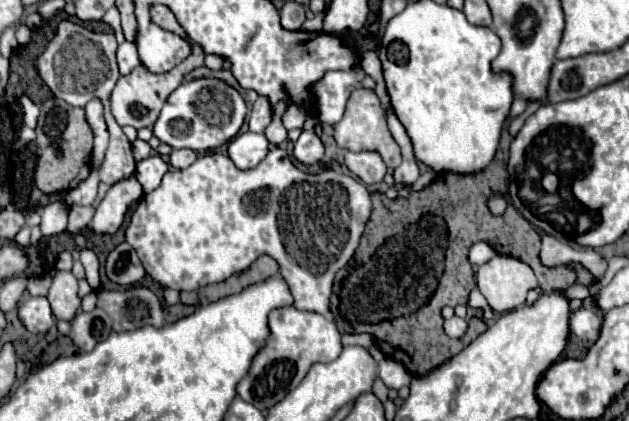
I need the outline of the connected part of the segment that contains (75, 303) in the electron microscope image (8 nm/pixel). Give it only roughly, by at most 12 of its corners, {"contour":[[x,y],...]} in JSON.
{"contour":[[59,270],[49,304],[59,320],[73,320],[81,308],[77,278]]}

